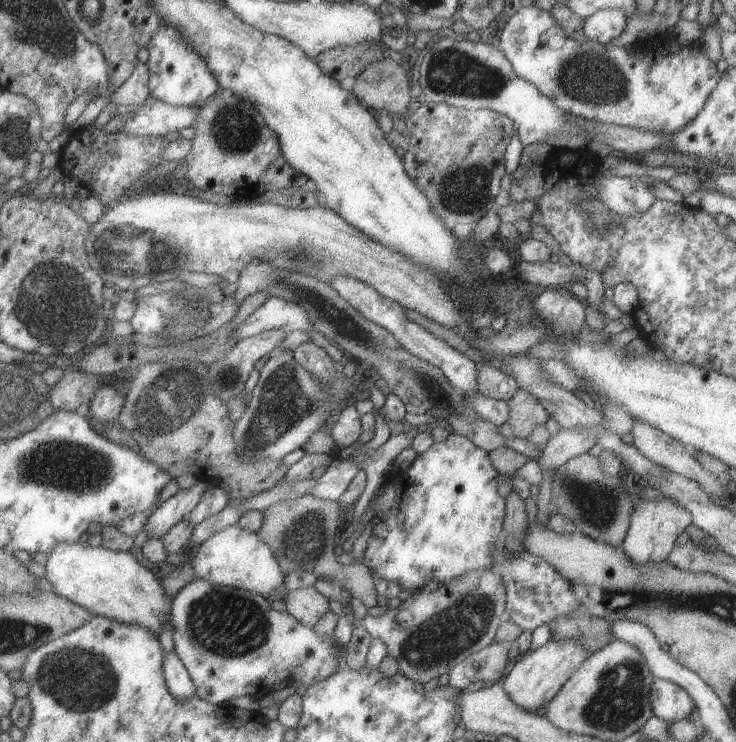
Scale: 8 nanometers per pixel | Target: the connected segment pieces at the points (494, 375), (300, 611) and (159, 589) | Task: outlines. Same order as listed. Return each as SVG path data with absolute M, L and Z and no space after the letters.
M477 366L477 392L487 398L507 402L519 390L517 382L491 366Z
M315 588L293 590L285 596L285 608L291 618L301 622L303 626L313 628L321 616L329 612L329 598L321 596Z
M81 538L77 542L55 544L47 552L43 568L45 578L57 596L91 610L93 616L103 616L131 626L145 626L153 634L159 632L161 622L169 620L167 612L171 610L171 598L165 596L161 580L145 570L131 552L113 552L103 546L91 548L85 538Z

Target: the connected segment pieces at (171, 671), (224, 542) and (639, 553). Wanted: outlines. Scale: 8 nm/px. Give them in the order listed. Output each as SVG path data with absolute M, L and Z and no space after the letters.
M165 652L163 654L163 664L161 664L161 670L163 670L163 678L167 682L167 688L173 696L181 698L181 700L187 700L195 694L195 686L189 678L189 672L185 670L181 658L177 656L177 652Z
M225 526L223 530L215 532L205 540L201 546L193 550L193 570L197 580L207 580L215 586L229 586L235 590L245 590L259 594L263 598L279 592L285 588L285 574L279 568L277 558L273 556L271 548L265 546L255 532L247 532L243 528L235 526Z
M655 498L655 500L635 500L633 514L629 518L629 528L623 540L623 552L637 564L647 562L665 562L675 548L675 538L685 532L687 526L693 524L691 512L687 512L679 502L671 498Z

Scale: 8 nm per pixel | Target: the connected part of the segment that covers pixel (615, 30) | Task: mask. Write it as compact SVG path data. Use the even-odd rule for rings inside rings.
M599 10L583 20L583 34L589 42L607 46L611 40L617 40L617 36L621 36L625 24L625 10Z

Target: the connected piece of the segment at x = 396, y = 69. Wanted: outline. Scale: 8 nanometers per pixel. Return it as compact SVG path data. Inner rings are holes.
M385 58L369 64L355 78L351 94L367 110L385 110L393 118L409 110L409 88L409 72Z

